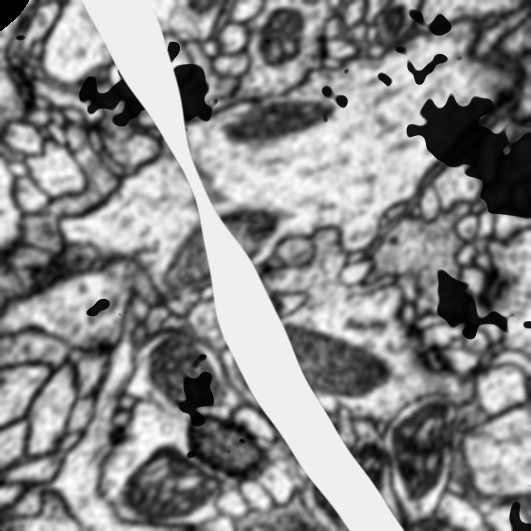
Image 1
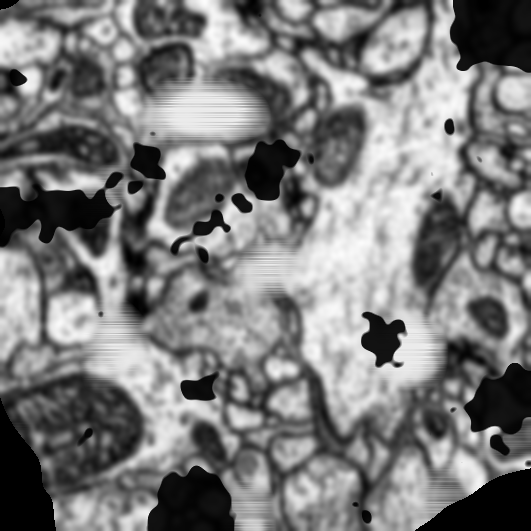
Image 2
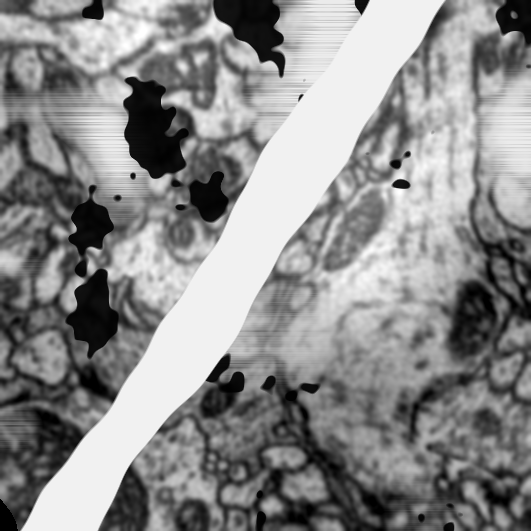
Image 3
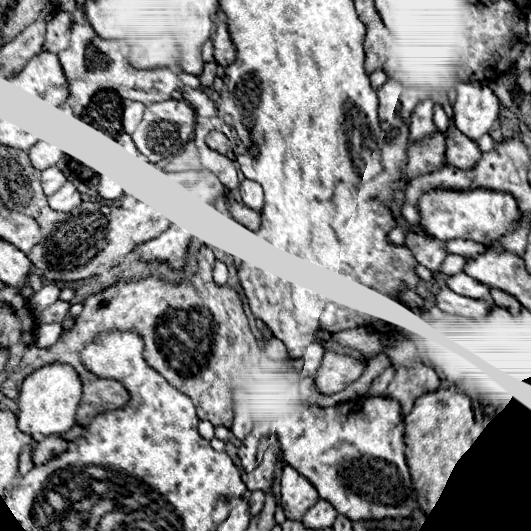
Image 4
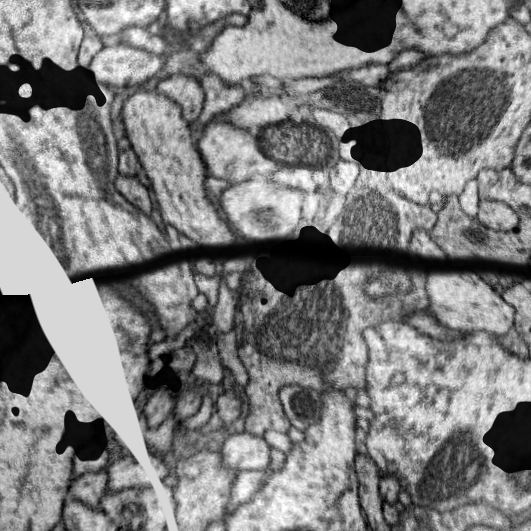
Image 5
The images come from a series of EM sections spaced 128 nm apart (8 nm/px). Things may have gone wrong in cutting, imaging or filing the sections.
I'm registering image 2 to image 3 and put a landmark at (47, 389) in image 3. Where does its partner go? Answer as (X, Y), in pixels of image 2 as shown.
(84, 350)

